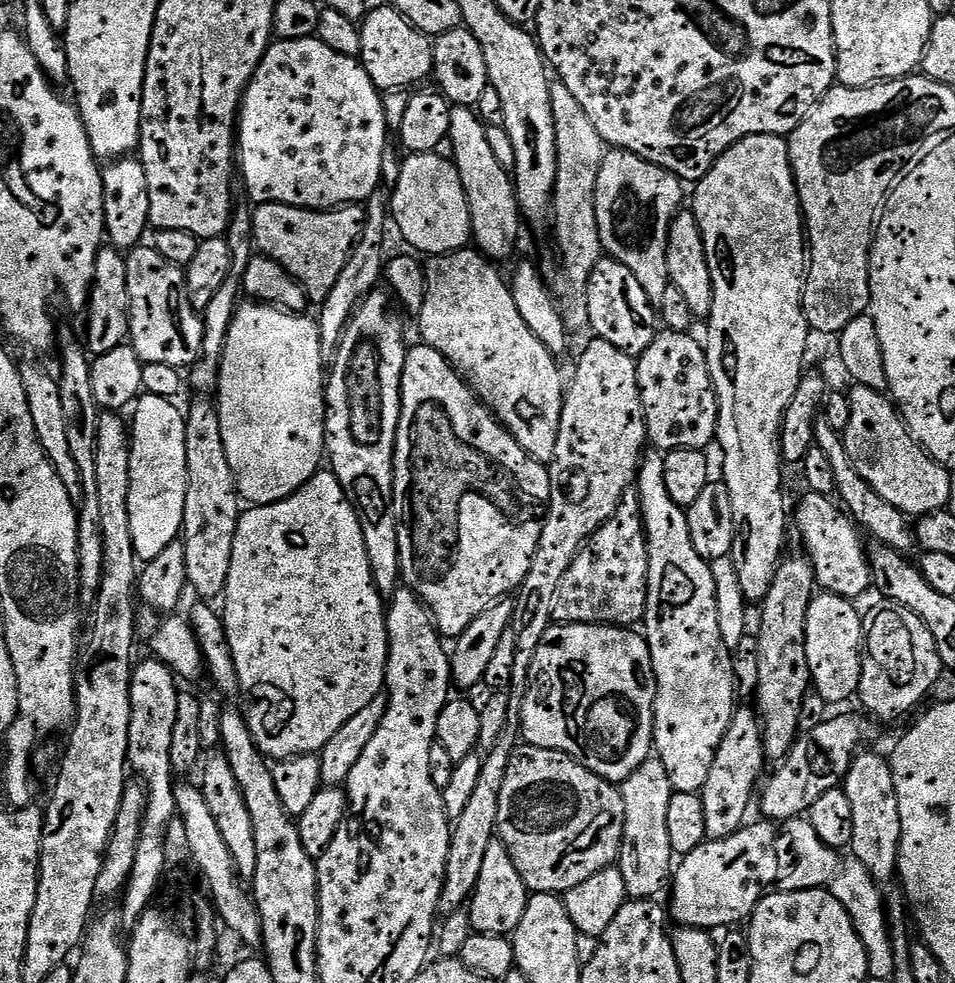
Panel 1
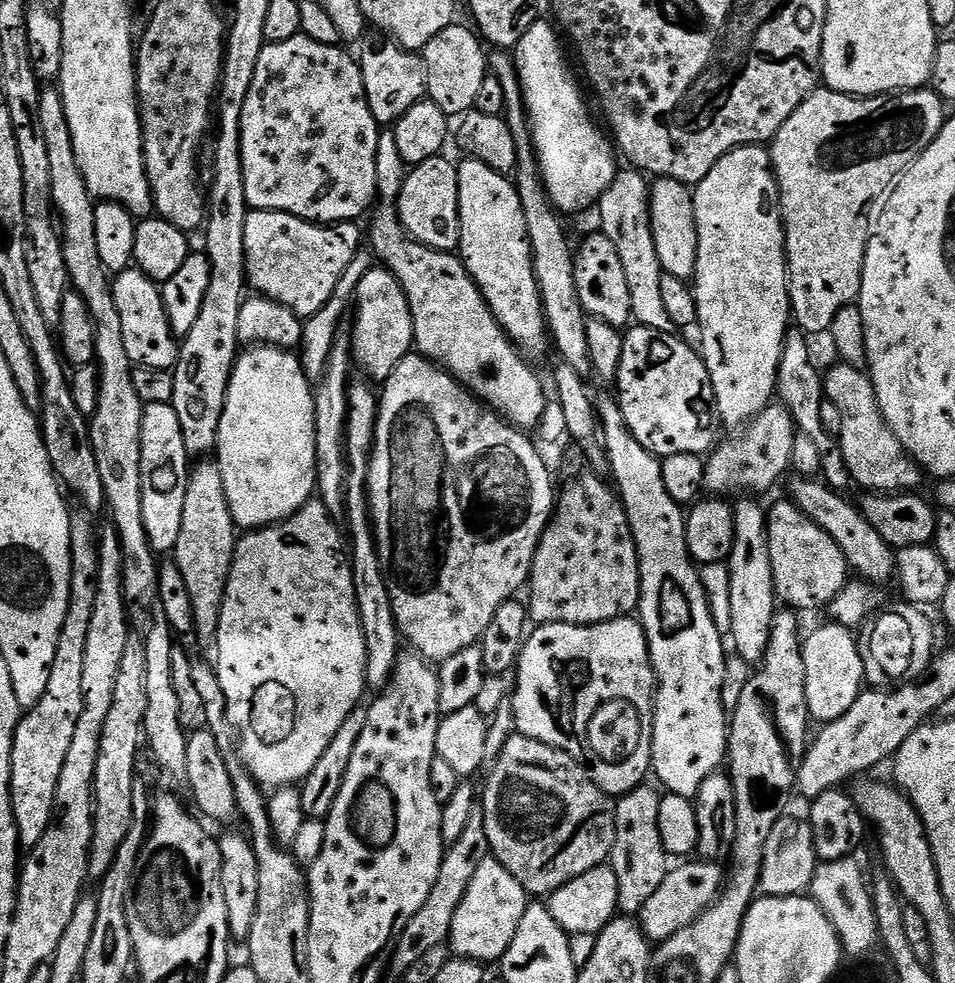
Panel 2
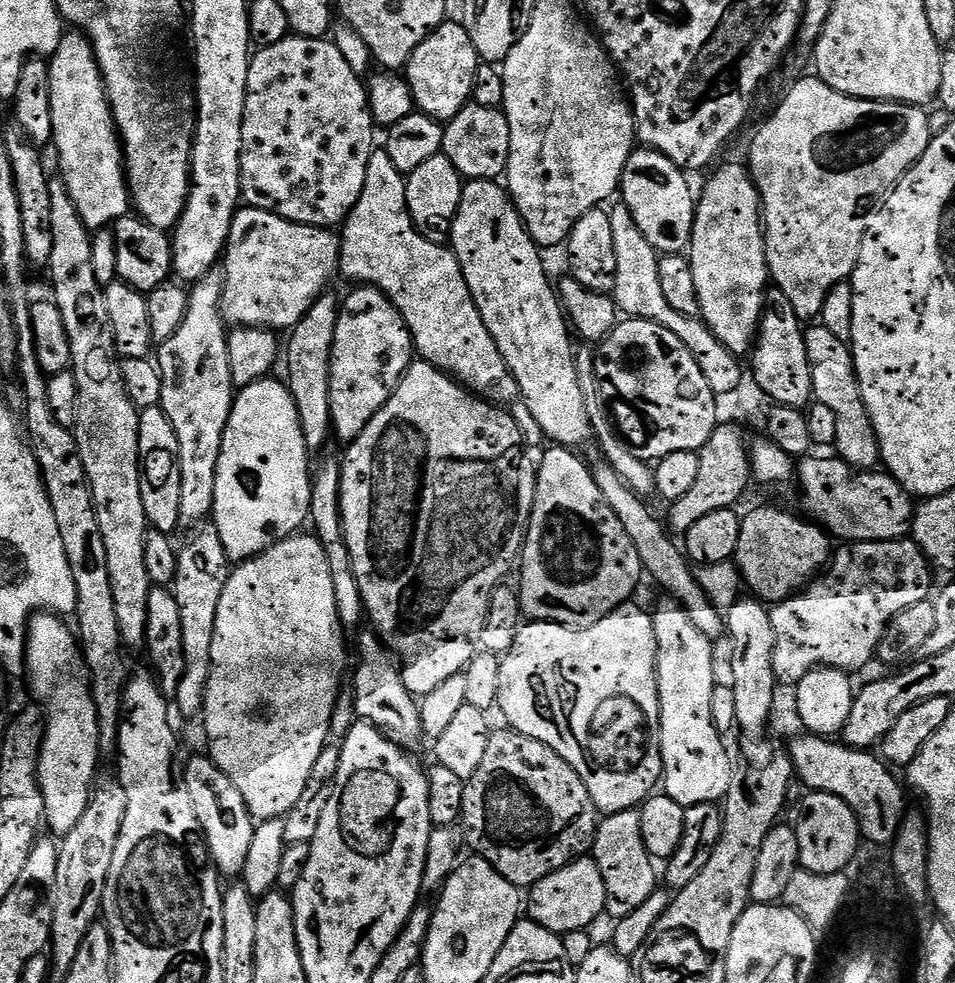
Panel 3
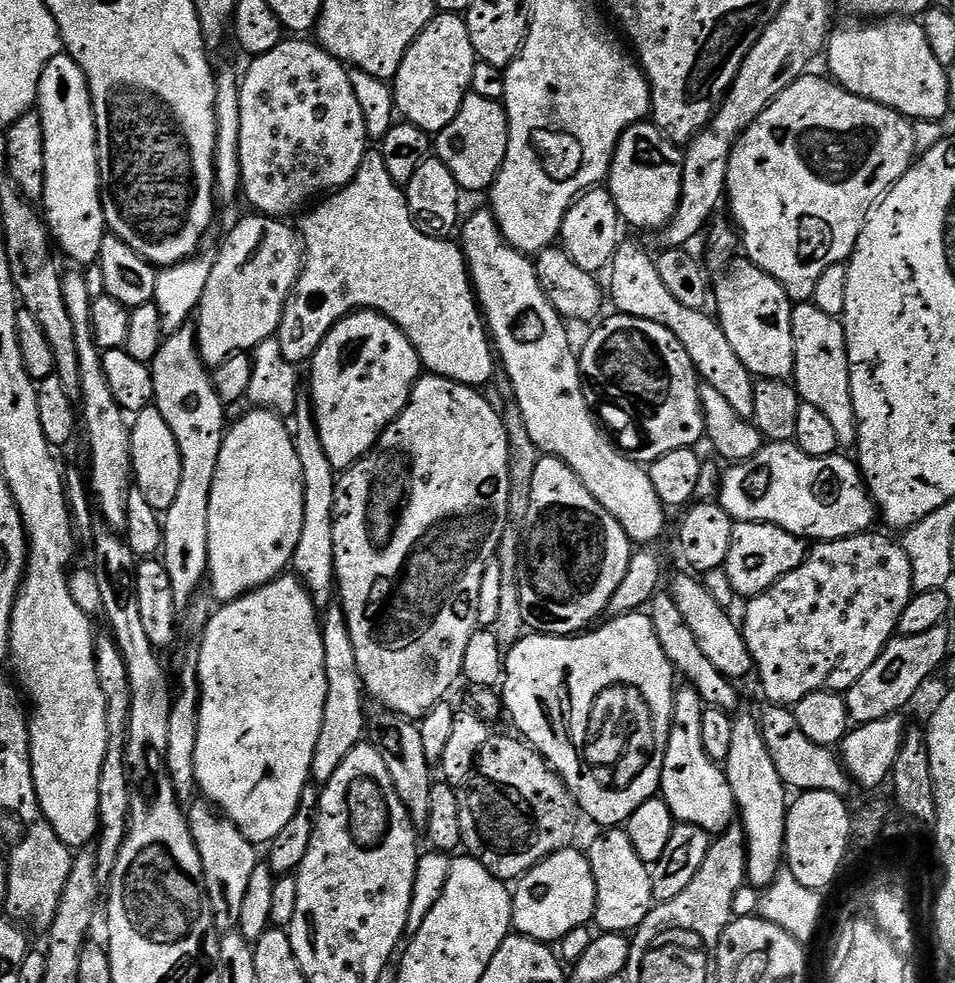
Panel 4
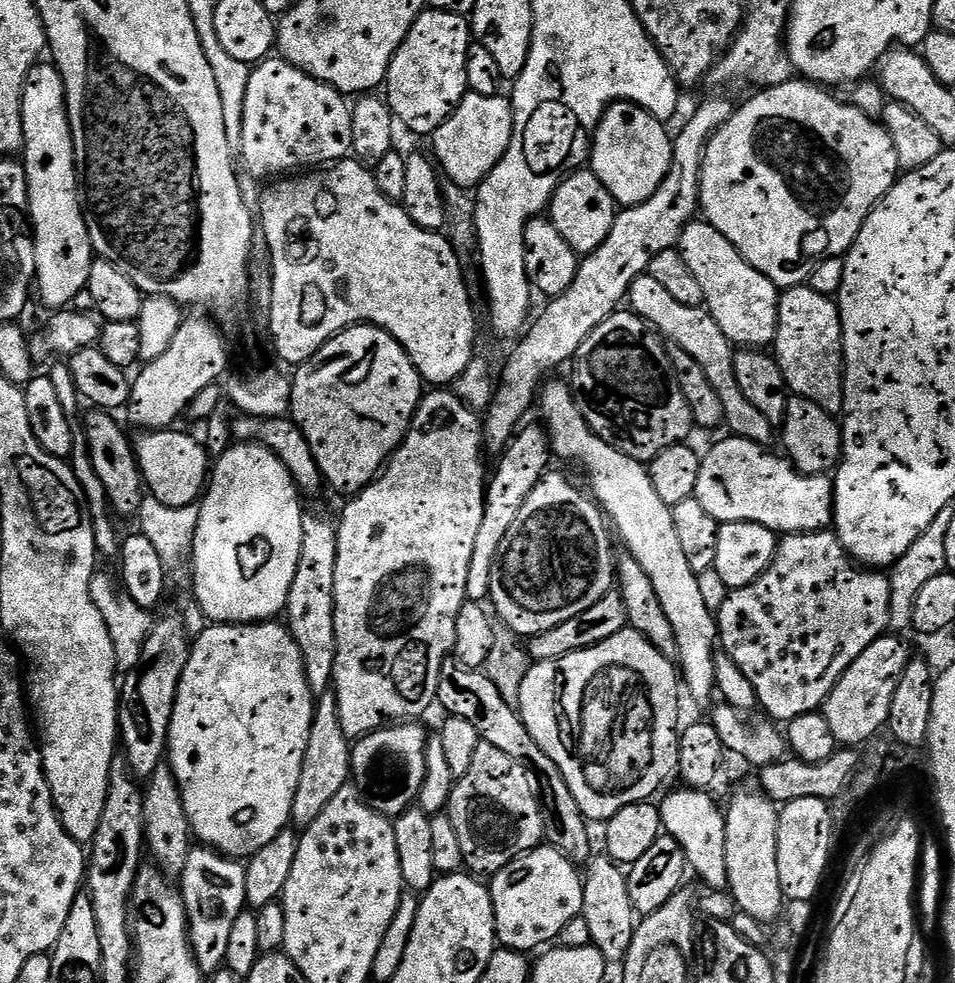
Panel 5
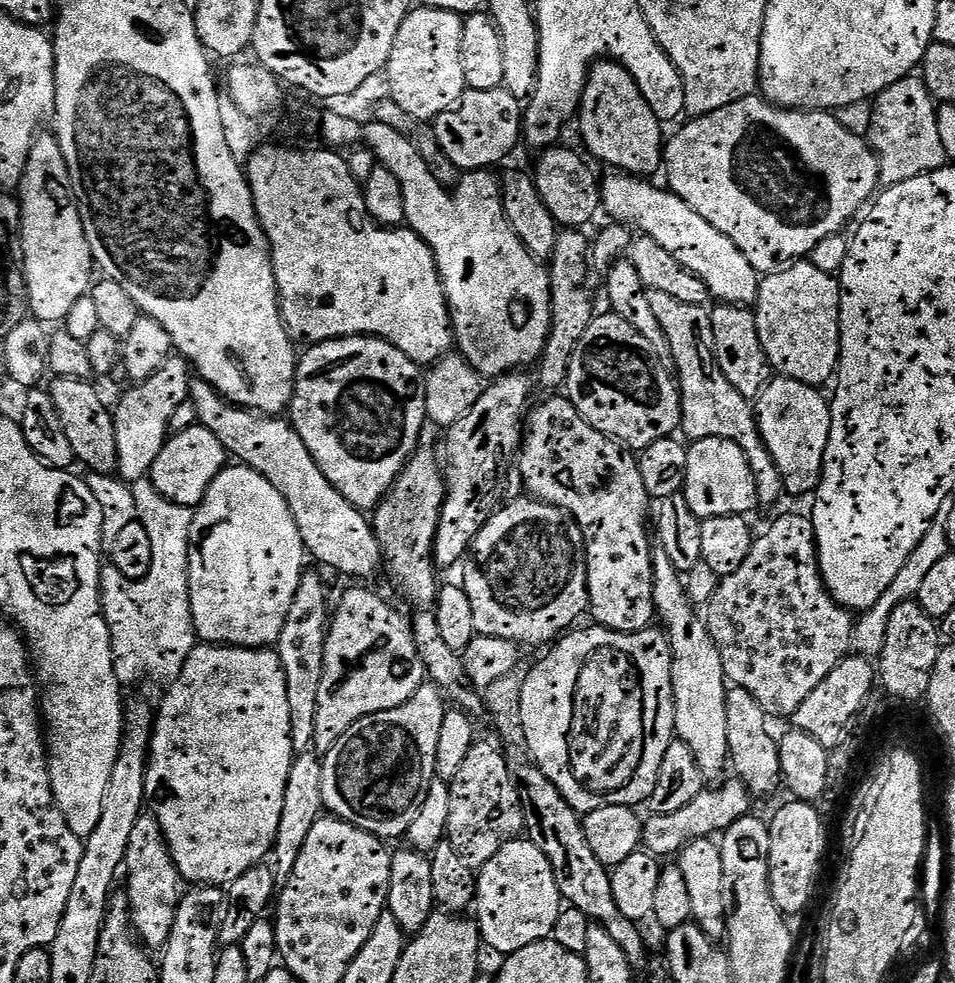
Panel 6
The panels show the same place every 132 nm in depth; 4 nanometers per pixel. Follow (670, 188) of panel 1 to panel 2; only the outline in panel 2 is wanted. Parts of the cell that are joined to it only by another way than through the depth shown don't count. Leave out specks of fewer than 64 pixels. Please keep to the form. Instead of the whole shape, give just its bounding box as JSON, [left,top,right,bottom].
[598,171,672,332]

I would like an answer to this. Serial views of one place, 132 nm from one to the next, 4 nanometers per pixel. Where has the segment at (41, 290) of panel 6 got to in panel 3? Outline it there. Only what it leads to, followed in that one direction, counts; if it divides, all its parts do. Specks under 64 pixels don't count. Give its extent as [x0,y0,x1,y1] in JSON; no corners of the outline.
[48,30,130,230]

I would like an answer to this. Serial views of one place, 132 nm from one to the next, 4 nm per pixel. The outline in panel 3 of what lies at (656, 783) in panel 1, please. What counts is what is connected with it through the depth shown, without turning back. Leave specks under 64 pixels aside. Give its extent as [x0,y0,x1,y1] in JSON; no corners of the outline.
[590,811,658,918]

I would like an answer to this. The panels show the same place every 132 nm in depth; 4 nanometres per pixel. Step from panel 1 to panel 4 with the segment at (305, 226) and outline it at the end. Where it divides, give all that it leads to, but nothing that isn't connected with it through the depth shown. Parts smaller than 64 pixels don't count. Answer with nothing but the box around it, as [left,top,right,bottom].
[194,214,302,369]

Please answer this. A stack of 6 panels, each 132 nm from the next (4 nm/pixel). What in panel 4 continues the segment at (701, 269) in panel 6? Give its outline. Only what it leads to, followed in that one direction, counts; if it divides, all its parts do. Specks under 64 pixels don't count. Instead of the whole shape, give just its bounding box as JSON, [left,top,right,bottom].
[714,258,794,380]

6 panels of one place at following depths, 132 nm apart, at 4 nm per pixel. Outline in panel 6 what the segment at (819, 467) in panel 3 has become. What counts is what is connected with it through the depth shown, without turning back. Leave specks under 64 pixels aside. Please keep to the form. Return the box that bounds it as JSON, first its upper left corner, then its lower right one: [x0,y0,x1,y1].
[683,438,758,521]

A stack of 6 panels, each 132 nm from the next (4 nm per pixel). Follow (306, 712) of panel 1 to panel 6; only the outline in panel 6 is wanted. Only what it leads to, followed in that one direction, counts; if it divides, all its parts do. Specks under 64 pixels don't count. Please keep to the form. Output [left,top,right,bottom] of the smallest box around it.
[146,643,294,886]

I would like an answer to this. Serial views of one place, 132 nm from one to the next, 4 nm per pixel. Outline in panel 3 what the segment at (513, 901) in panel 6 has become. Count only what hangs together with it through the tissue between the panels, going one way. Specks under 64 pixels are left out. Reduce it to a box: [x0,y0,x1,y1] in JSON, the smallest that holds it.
[526,858,607,932]

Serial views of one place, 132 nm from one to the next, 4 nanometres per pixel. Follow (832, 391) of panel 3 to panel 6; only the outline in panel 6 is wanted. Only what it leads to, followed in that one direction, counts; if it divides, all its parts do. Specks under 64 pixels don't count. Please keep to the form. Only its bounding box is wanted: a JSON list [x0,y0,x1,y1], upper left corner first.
[754,258,840,386]

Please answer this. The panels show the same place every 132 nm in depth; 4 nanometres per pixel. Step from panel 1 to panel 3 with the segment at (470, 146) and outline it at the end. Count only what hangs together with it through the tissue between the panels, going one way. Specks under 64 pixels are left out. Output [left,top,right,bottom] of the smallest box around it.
[450,180,593,450]

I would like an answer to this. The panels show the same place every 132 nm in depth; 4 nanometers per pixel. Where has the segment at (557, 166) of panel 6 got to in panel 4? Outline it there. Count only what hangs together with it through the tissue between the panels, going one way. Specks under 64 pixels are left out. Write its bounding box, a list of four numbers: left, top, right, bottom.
[558,186,622,274]

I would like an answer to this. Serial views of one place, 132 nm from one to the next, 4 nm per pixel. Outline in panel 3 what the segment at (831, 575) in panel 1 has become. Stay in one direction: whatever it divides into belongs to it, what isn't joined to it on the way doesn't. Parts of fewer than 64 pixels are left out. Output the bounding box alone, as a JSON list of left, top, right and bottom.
[734,508,834,605]

